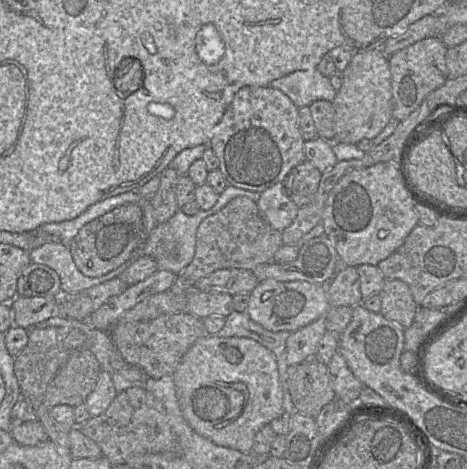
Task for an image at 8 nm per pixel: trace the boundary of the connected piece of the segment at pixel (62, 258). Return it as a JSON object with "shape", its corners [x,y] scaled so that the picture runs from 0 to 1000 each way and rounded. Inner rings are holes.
{"shape":[[[128,514],[96,518],[66,533],[62,546],[66,559],[101,565],[124,582],[131,601],[131,629],[161,629],[193,612],[238,597],[255,588],[266,578],[266,569],[272,567],[274,571],[283,563],[283,554],[274,554],[216,591],[188,591],[165,571],[148,527]]]}

